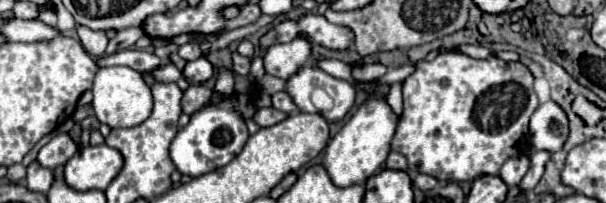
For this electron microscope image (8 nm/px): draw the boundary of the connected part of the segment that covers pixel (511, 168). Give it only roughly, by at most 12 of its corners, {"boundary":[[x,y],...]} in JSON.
{"boundary":[[527,155],[509,157],[499,175],[509,187],[529,169]]}

